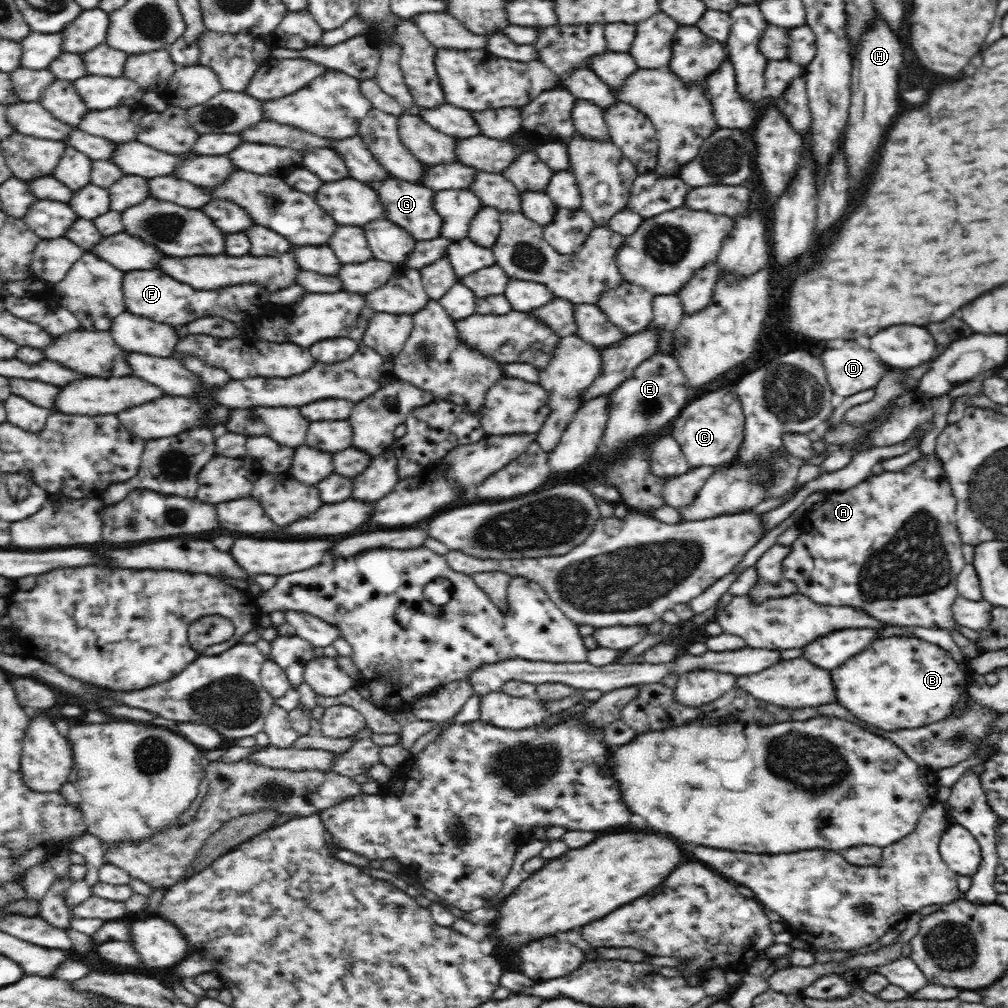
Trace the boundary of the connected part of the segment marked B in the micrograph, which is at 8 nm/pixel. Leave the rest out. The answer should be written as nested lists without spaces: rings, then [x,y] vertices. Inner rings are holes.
[[[886,637],[878,639],[862,653],[846,660],[839,668],[830,671],[836,693],[836,702],[861,722],[874,725],[884,731],[911,729],[945,720],[951,717],[958,698],[966,693],[969,675],[961,675],[960,664],[936,644],[917,637]]]

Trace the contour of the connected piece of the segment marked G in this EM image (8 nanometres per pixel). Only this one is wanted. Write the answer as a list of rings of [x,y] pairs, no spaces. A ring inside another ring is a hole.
[[[394,178],[370,182],[370,186],[378,192],[380,203],[382,203],[383,208],[385,208],[385,219],[402,227],[402,229],[410,234],[410,237],[414,237],[414,240],[432,240],[441,236],[442,218],[440,218],[434,208],[432,208],[434,192],[432,192],[430,188]]]

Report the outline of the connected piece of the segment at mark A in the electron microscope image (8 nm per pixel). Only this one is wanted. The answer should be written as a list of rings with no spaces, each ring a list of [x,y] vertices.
[[[935,455],[922,456],[920,460],[906,466],[906,468],[896,471],[882,471],[878,475],[868,477],[864,482],[848,488],[841,492],[829,492],[824,502],[819,504],[815,510],[812,510],[803,515],[798,522],[801,534],[791,544],[790,552],[784,557],[781,562],[781,571],[783,577],[790,582],[793,582],[798,589],[798,593],[807,596],[816,604],[822,606],[851,606],[852,608],[861,608],[865,610],[870,616],[874,617],[885,625],[894,626],[922,626],[922,628],[943,628],[944,630],[951,630],[951,635],[958,647],[961,648],[962,653],[966,658],[976,658],[980,655],[979,650],[975,646],[975,642],[966,638],[964,634],[958,630],[958,623],[954,621],[954,611],[950,606],[954,604],[958,598],[958,591],[956,591],[956,582],[958,574],[962,568],[966,566],[964,561],[964,554],[962,553],[962,539],[958,535],[956,529],[957,520],[957,500],[953,495],[950,483],[947,481],[945,475],[944,465],[940,463],[940,459]]]

